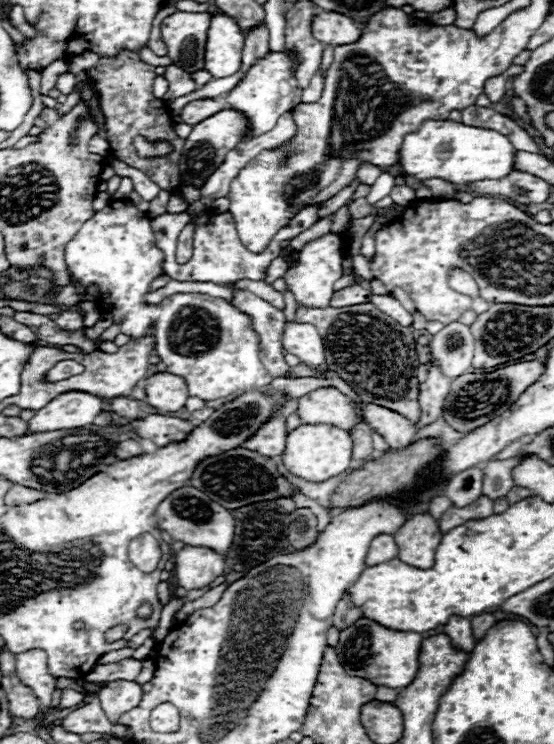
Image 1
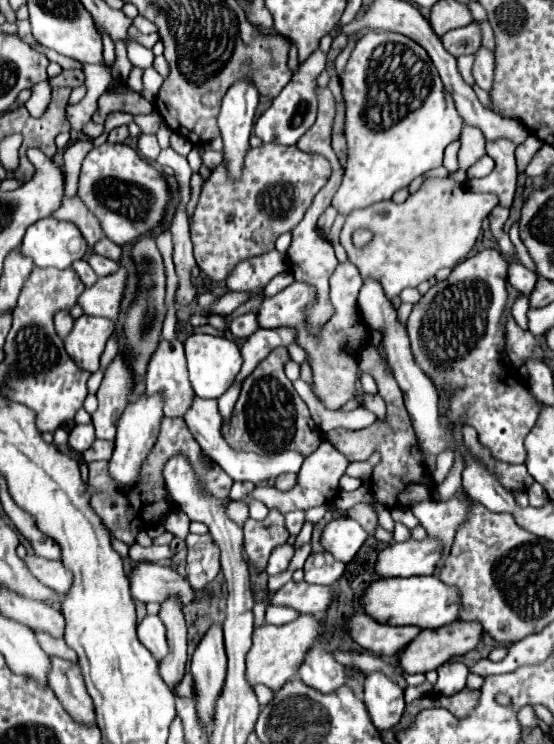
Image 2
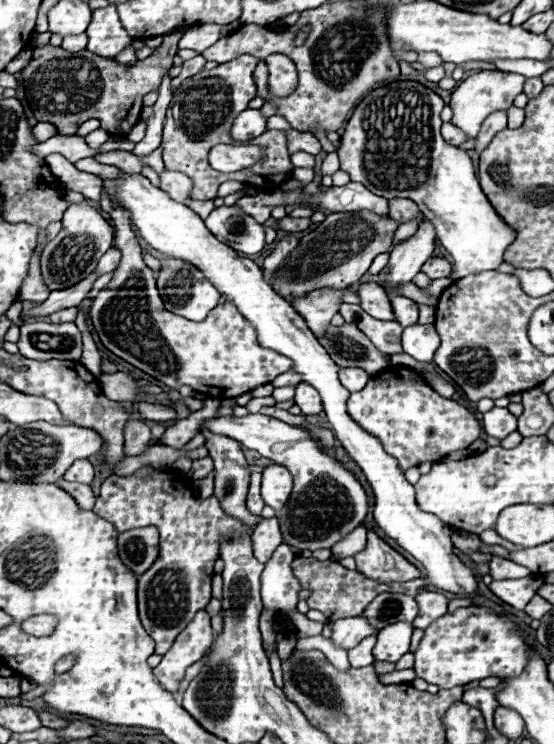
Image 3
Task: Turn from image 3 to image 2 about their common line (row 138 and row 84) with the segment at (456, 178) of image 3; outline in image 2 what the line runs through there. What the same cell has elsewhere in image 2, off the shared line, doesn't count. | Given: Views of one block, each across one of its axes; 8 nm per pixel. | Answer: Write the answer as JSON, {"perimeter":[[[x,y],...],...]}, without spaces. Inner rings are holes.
{"perimeter":[[[368,30],[352,50],[344,72],[340,74],[340,84],[346,100],[348,162],[344,180],[332,198],[332,206],[346,216],[354,208],[366,208],[368,204],[390,200],[396,190],[408,188],[414,178],[442,166],[444,150],[450,142],[460,138],[464,122],[426,50],[402,34]]]}

